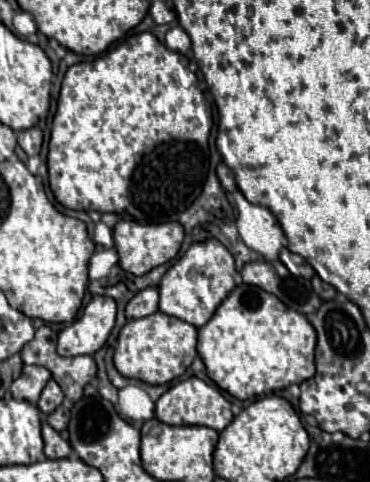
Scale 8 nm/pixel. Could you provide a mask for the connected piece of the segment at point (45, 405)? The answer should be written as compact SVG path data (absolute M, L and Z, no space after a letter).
M50 379L50 381L46 383L42 395L40 395L38 409L40 409L42 413L52 413L52 409L56 409L58 405L62 405L62 401L64 401L64 393L62 393L60 385L58 385L54 379Z

